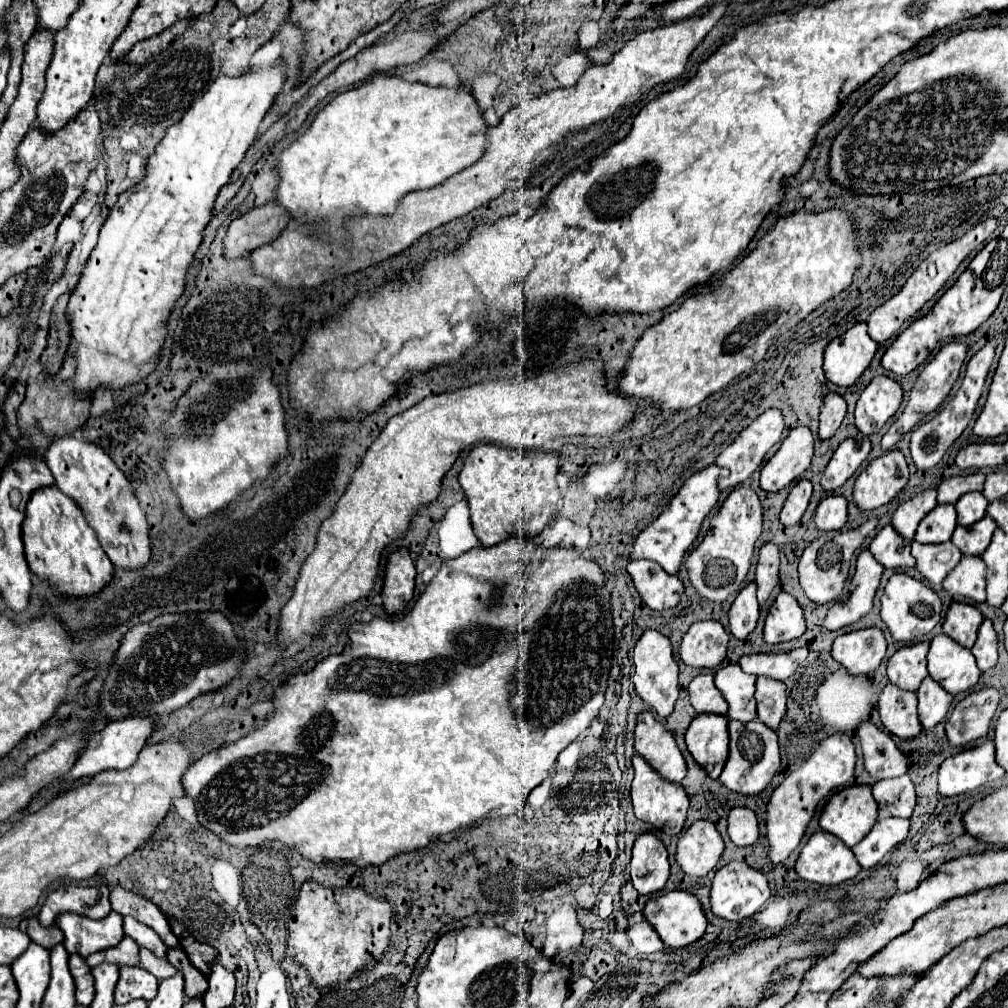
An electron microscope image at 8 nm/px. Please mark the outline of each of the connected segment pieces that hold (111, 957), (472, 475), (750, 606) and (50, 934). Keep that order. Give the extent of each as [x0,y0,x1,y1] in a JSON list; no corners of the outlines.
[[86,936,140,968],[458,444,560,546],[730,582,760,640],[26,918,62,950]]

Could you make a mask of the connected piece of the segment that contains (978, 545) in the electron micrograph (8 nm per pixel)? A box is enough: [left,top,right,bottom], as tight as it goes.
[952,516,996,556]

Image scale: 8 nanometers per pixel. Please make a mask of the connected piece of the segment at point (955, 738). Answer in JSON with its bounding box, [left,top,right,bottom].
[946,688,1000,746]

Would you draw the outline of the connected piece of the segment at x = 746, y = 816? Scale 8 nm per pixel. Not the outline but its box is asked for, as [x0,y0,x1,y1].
[728,808,758,848]

